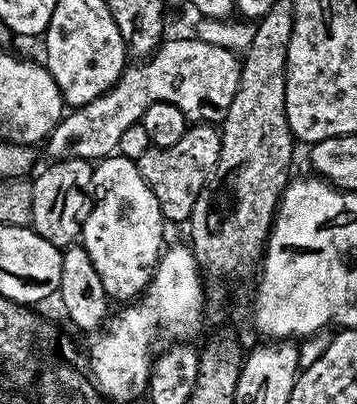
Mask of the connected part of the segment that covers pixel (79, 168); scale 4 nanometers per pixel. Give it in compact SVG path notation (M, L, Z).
M63 158L50 164L39 178L33 179L30 226L40 236L44 236L48 244L65 248L81 239L92 205L94 167L95 163L89 158Z

